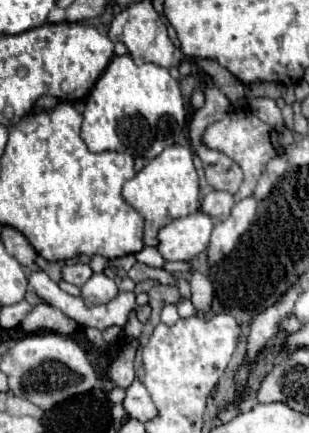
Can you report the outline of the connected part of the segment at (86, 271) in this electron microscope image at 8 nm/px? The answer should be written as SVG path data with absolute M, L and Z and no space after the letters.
M81 262L65 264L61 268L61 276L63 276L65 282L71 282L75 286L83 286L93 276L93 270L91 270L89 264L81 264Z

